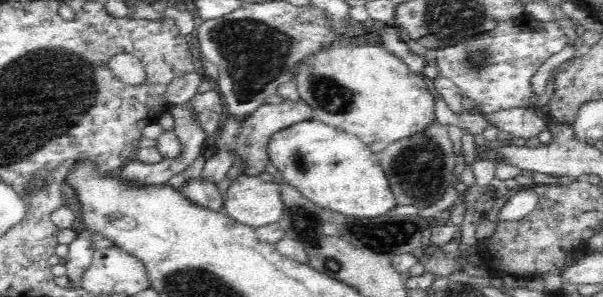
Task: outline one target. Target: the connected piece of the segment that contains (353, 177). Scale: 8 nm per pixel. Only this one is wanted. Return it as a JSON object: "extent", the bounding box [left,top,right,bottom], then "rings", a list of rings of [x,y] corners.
{"extent":[268,120,400,219],"rings":[[[309,120],[278,131],[268,143],[268,159],[310,201],[333,213],[373,219],[390,214],[400,206],[379,165],[377,154],[358,137],[337,131],[319,120]]]}

